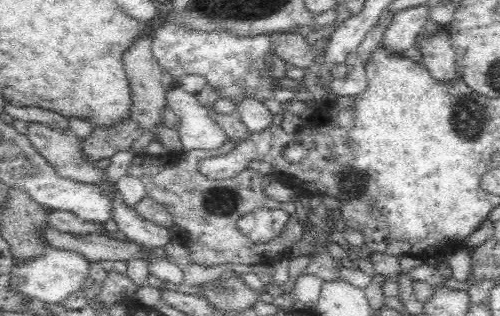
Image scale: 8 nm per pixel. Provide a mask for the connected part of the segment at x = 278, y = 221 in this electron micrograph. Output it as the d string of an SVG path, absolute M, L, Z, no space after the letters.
M259 209L251 216L239 218L236 224L243 235L264 245L271 237L282 233L282 229L286 227L286 219L282 210Z

